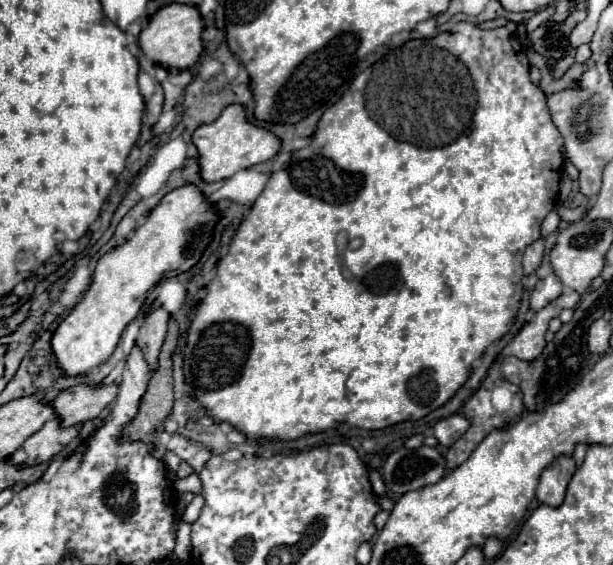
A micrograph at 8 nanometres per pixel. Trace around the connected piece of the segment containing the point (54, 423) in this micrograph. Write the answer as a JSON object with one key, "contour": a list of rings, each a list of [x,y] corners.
{"contour":[[[56,416],[48,420],[34,436],[24,442],[24,450],[28,452],[24,466],[34,466],[60,454],[80,434],[80,428],[82,426],[60,426],[60,418]]]}

